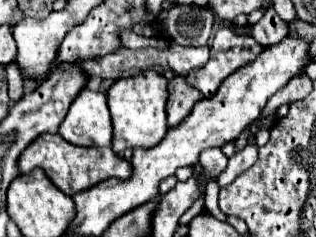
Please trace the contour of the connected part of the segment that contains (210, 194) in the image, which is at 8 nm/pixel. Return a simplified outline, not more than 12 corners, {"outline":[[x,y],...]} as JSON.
{"outline":[[216,179],[207,183],[205,209],[216,219],[226,216],[218,206],[220,188]]}

